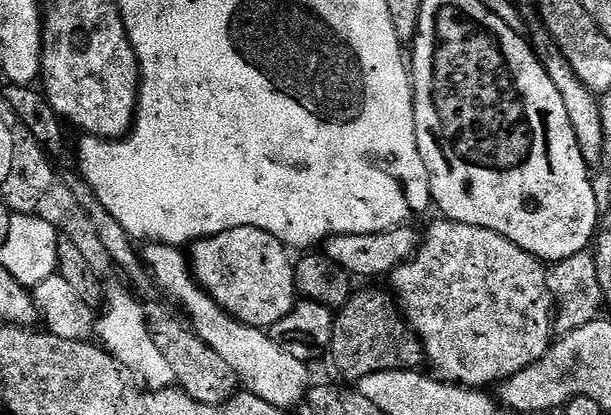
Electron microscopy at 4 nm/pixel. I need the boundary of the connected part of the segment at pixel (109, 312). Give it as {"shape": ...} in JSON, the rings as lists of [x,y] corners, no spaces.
{"shape":[[[119,288],[112,296],[110,293],[102,312],[103,317],[100,315],[97,320],[97,340],[107,353],[118,360],[128,373],[138,377],[148,389],[172,387],[175,384],[173,370],[169,370],[169,362],[165,362],[165,356],[161,350],[157,350],[157,342],[153,342],[147,328],[146,311],[135,305],[134,298],[125,289]]]}

